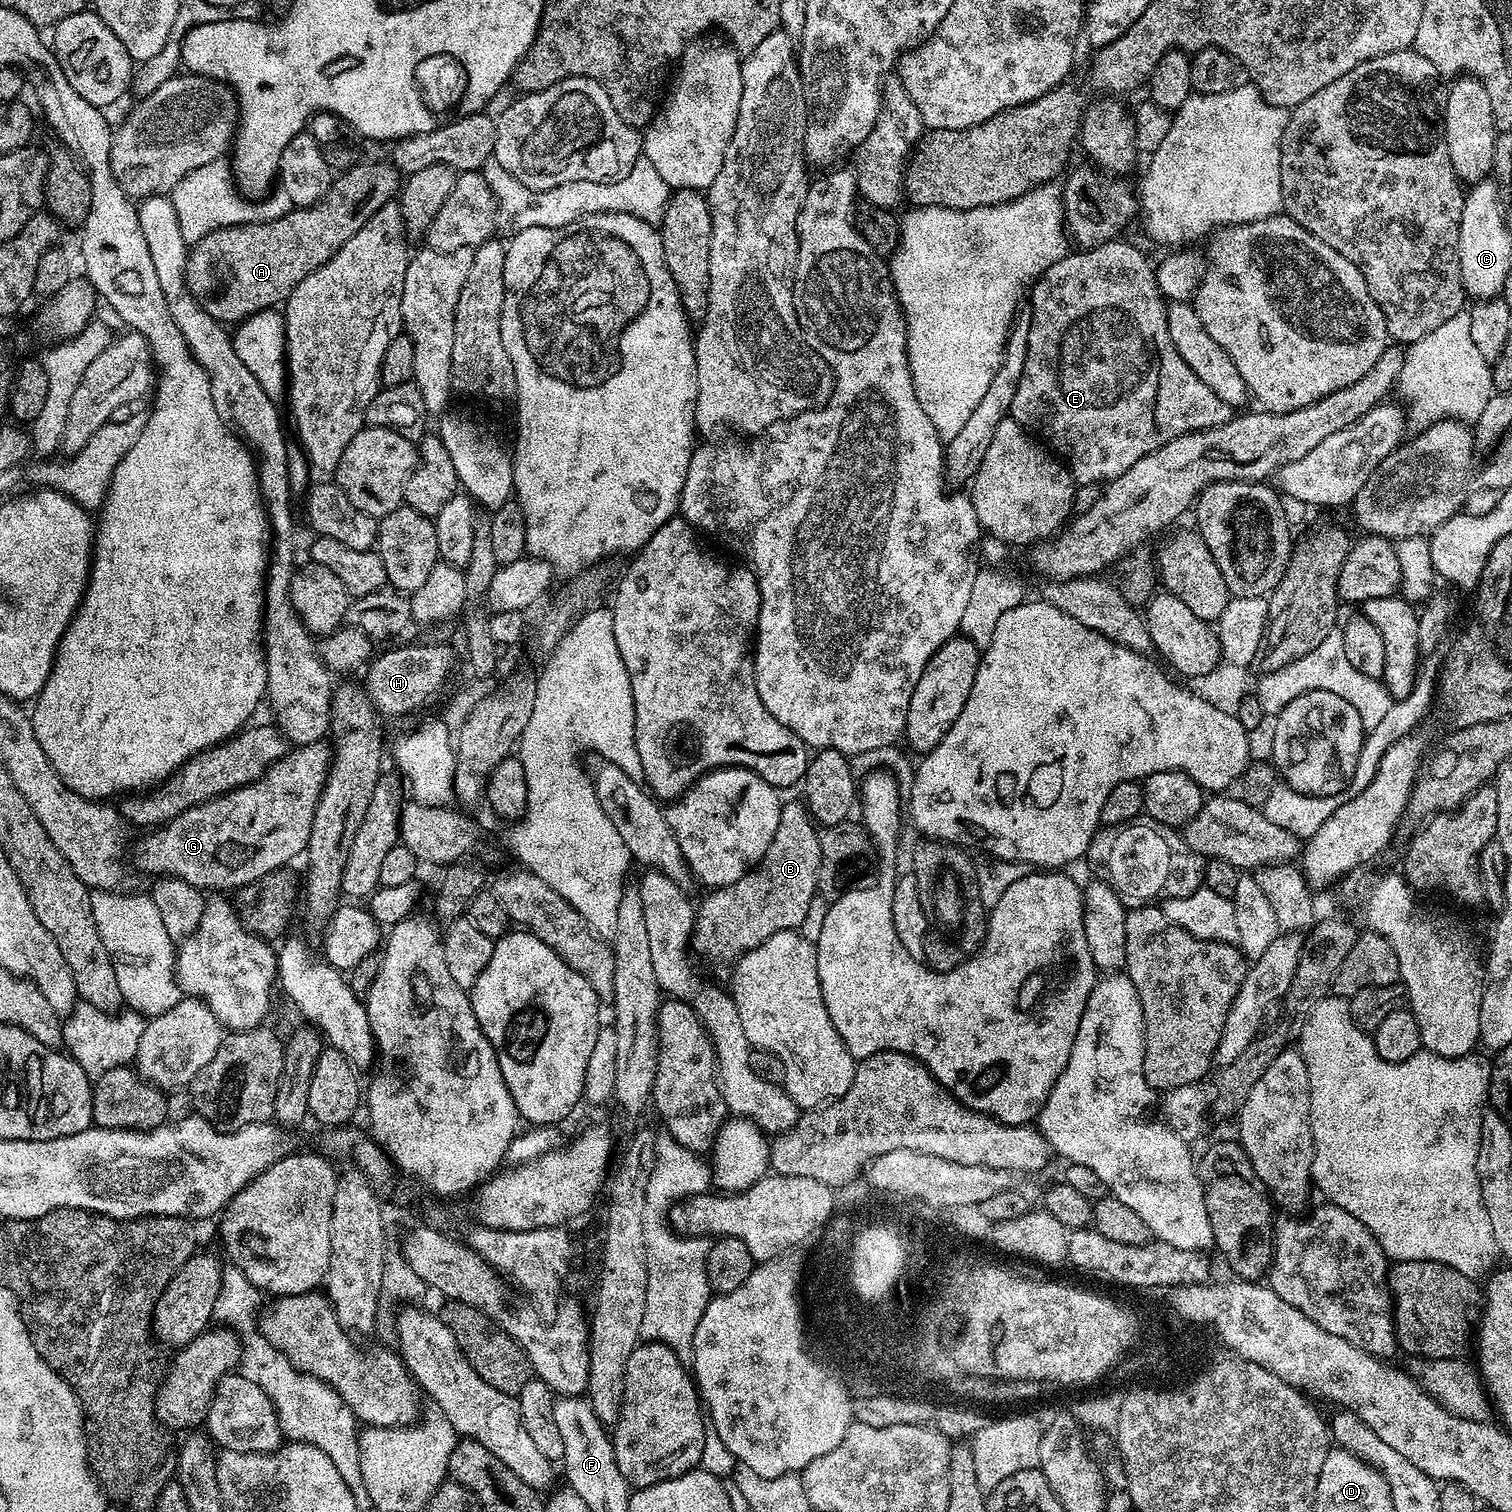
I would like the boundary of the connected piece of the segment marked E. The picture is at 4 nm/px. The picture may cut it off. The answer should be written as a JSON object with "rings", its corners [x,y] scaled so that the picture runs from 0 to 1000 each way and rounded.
{"rings":[[[743,157],[733,159],[731,161],[727,161],[726,164],[722,165],[709,165],[706,169],[704,169],[701,173],[698,173],[693,179],[692,179],[681,190],[681,198],[683,196],[683,204],[681,208],[681,224],[680,224],[680,231],[679,231],[679,242],[676,242],[676,250],[673,250],[673,258],[671,258],[671,266],[669,267],[669,272],[668,275],[671,277],[676,282],[680,284],[681,286],[685,287],[696,300],[700,300],[705,305],[706,312],[709,313],[709,315],[712,321],[724,320],[726,319],[732,319],[739,316],[739,313],[745,313],[745,311],[747,308],[750,308],[750,306],[753,306],[753,303],[755,303],[758,300],[761,300],[763,298],[766,298],[771,292],[774,292],[780,288],[784,288],[788,286],[794,286],[796,283],[802,283],[806,280],[810,280],[814,278],[816,272],[813,270],[811,266],[808,266],[808,263],[806,263],[806,261],[803,261],[803,258],[800,258],[800,255],[798,255],[798,253],[795,253],[795,250],[792,250],[792,247],[790,247],[790,245],[787,245],[787,242],[784,241],[782,237],[782,234],[779,233],[776,229],[776,226],[774,224],[774,218],[772,218],[772,201],[771,196],[768,193],[767,190],[765,188],[765,179],[763,173],[759,173],[753,165],[749,161],[745,161]]]}

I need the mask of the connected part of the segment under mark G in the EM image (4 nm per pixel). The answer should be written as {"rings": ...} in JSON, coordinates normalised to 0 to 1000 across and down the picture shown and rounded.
{"rings":[[[214,489],[198,493],[181,507],[179,507],[177,511],[167,519],[142,526],[141,529],[137,529],[118,538],[118,541],[112,545],[99,550],[96,552],[98,554],[95,554],[92,558],[94,559],[94,565],[99,566],[99,577],[122,582],[126,586],[133,589],[139,587],[149,591],[152,587],[159,588],[173,581],[175,578],[192,572],[192,569],[198,563],[199,565],[205,557],[208,537],[210,536],[210,529],[217,514],[217,509],[220,507],[220,495],[220,493]]]}

